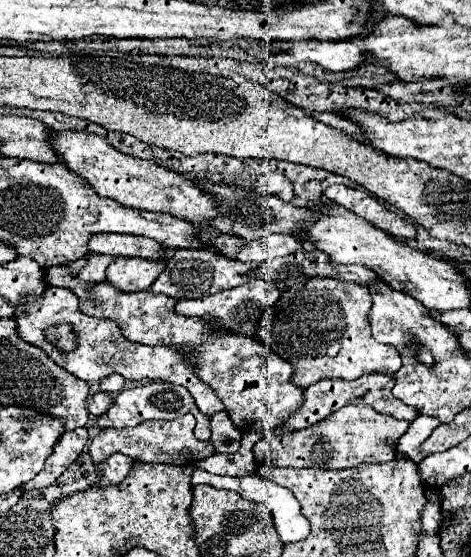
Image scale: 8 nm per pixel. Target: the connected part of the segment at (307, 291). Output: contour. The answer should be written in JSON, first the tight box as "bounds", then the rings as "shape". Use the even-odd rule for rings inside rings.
{"bounds":[257,278,401,388],"shape":[[[309,278],[309,282],[305,282],[301,290],[285,292],[275,306],[265,310],[257,326],[257,336],[269,350],[273,350],[277,356],[285,358],[293,366],[291,380],[299,388],[307,388],[323,378],[355,380],[365,372],[383,372],[393,376],[401,368],[401,356],[393,346],[379,344],[373,340],[369,326],[369,310],[371,294],[367,286],[335,278]]]}

